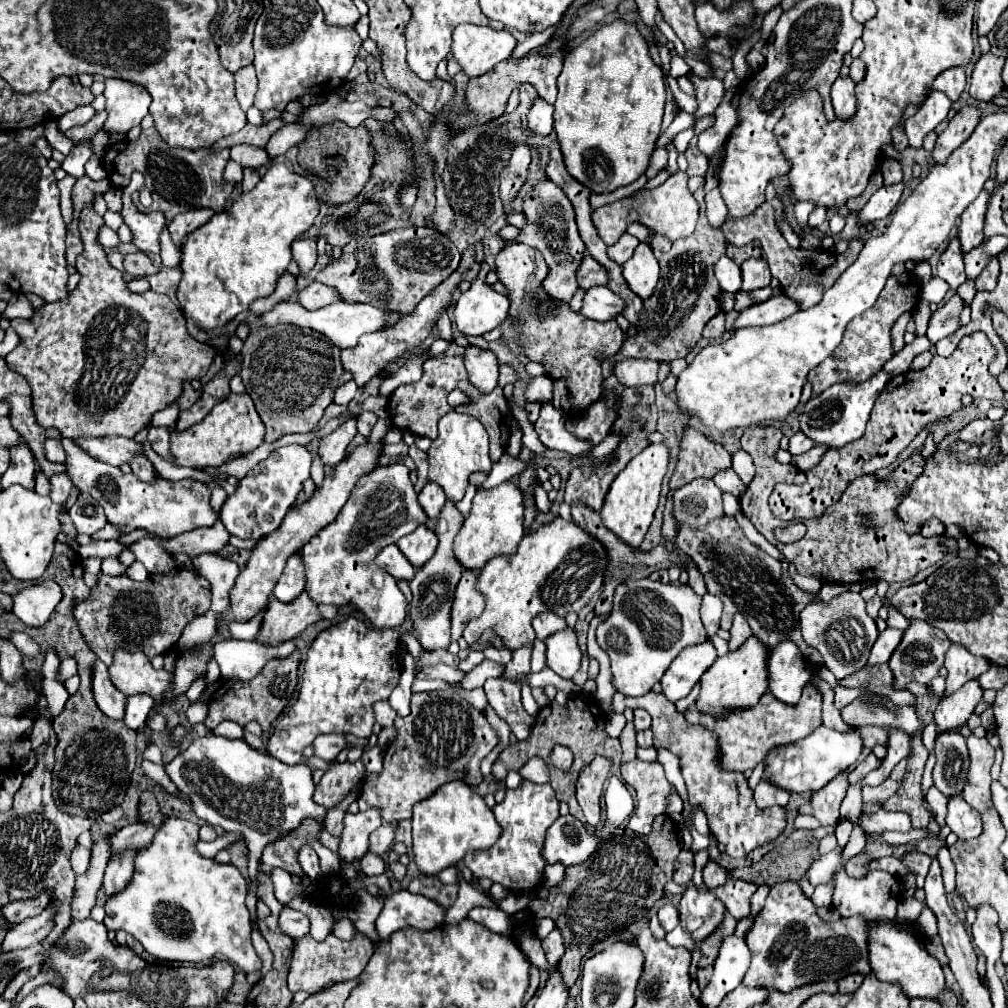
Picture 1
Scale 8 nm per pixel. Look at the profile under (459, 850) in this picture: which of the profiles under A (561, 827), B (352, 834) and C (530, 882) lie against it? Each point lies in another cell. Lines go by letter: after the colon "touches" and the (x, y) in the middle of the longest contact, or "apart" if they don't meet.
A: apart
B: apart
C: touches (493, 844)

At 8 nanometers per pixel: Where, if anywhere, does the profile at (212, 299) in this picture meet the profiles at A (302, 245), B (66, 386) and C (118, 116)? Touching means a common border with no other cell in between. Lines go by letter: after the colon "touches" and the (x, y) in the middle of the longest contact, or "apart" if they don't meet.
A: touches (291, 248)
B: touches (179, 307)
C: apart

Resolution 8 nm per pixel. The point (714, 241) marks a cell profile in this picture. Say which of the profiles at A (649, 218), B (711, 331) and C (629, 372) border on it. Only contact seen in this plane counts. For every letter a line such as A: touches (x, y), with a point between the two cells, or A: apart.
A: touches (689, 234)
B: touches (707, 322)
C: touches (638, 357)

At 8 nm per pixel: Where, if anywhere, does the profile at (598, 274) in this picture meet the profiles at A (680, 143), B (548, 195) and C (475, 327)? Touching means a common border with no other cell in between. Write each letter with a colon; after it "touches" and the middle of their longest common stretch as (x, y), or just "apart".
A: apart
B: touches (577, 270)
C: apart

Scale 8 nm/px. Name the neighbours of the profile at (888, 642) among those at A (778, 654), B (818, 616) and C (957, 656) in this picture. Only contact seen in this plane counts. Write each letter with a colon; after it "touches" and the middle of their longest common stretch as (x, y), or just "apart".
A: apart
B: touches (870, 649)
C: apart

